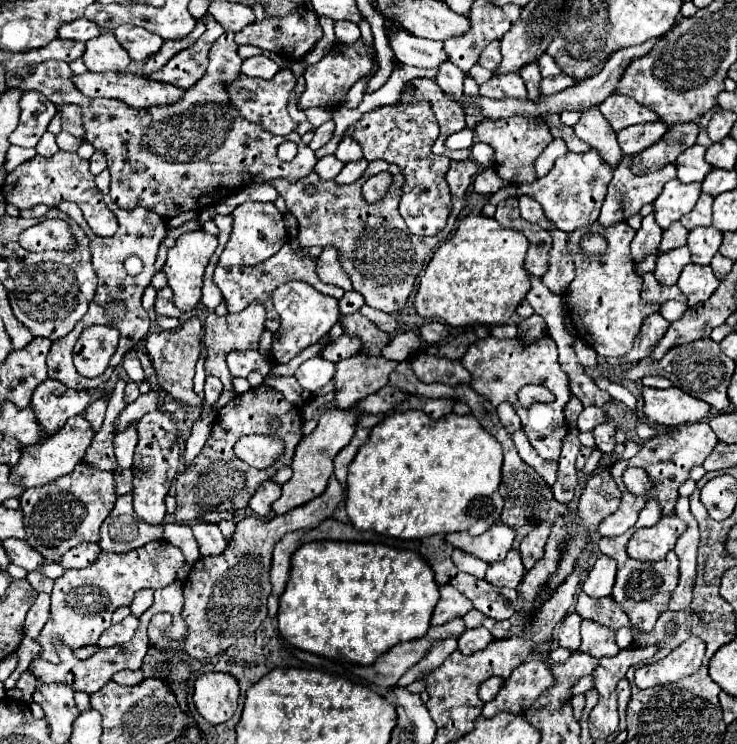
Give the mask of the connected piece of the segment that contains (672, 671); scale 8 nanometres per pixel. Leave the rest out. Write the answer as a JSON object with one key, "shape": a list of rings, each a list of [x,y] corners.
{"shape":[[[698,636],[688,638],[676,650],[672,650],[664,660],[638,668],[638,674],[636,674],[638,688],[666,686],[670,682],[676,682],[678,678],[698,672],[704,658],[704,650],[706,650],[706,644],[702,638]]]}

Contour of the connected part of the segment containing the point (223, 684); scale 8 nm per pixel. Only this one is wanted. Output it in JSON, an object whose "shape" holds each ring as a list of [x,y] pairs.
{"shape":[[[202,674],[194,684],[194,706],[214,726],[234,716],[238,708],[238,698],[238,682],[234,682],[230,674]]]}

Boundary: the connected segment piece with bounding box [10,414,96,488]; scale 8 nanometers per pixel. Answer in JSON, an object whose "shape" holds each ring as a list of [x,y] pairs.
{"shape":[[[78,414],[78,416],[70,418],[66,422],[66,426],[62,430],[58,430],[58,434],[54,434],[52,438],[46,438],[46,440],[38,442],[38,446],[26,446],[24,448],[22,462],[18,462],[18,466],[12,468],[10,480],[18,486],[32,488],[32,486],[42,486],[42,484],[48,484],[48,482],[52,482],[60,476],[70,474],[74,470],[74,466],[84,460],[86,448],[90,446],[94,434],[96,432],[92,430],[92,424],[84,418],[84,414]]]}

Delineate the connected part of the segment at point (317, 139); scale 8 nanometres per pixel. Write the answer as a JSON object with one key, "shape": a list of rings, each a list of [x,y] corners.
{"shape":[[[328,120],[328,122],[322,124],[320,128],[316,128],[314,138],[312,138],[312,142],[310,142],[308,146],[310,146],[312,150],[318,150],[318,148],[322,148],[326,142],[330,142],[332,136],[334,136],[334,122]]]}

